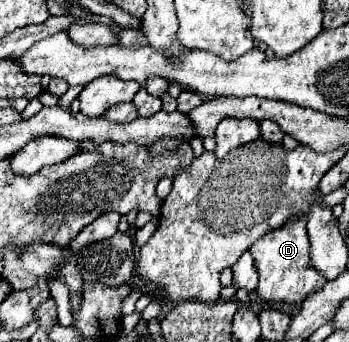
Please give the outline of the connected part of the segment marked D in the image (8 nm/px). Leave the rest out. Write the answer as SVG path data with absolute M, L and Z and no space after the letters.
M291 217L285 225L281 225L281 229L269 231L263 237L259 237L253 243L253 247L249 249L253 255L253 261L255 261L257 273L259 273L257 293L267 303L299 307L313 289L319 289L327 281L311 265L309 239L307 239L305 223L307 223L305 217Z

